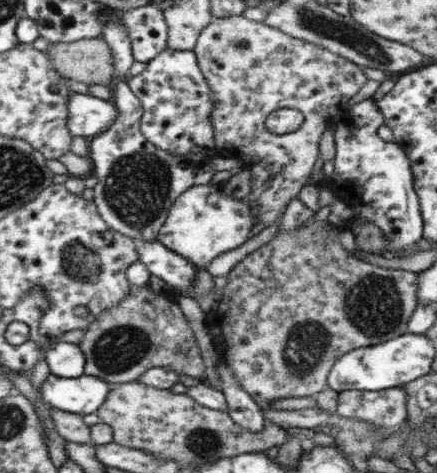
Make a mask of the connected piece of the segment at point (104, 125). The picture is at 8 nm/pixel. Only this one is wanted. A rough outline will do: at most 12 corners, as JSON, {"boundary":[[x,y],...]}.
{"boundary":[[74,93],[67,100],[71,136],[93,139],[117,120],[112,100]]}

